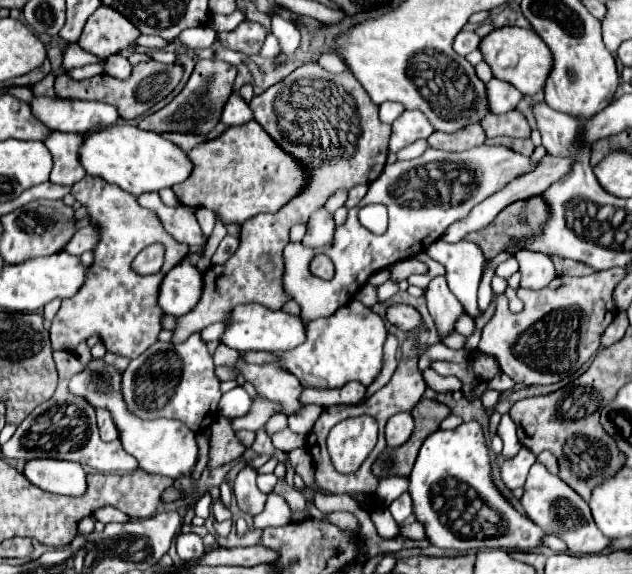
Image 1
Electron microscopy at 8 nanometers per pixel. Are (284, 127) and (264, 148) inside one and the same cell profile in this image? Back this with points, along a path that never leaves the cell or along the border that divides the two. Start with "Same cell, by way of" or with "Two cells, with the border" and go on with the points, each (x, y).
Two cells, with the border (294, 158), (286, 155), (286, 152), (283, 152), (277, 146), (277, 143), (274, 143), (273, 139), (270, 139), (269, 134), (254, 119)

